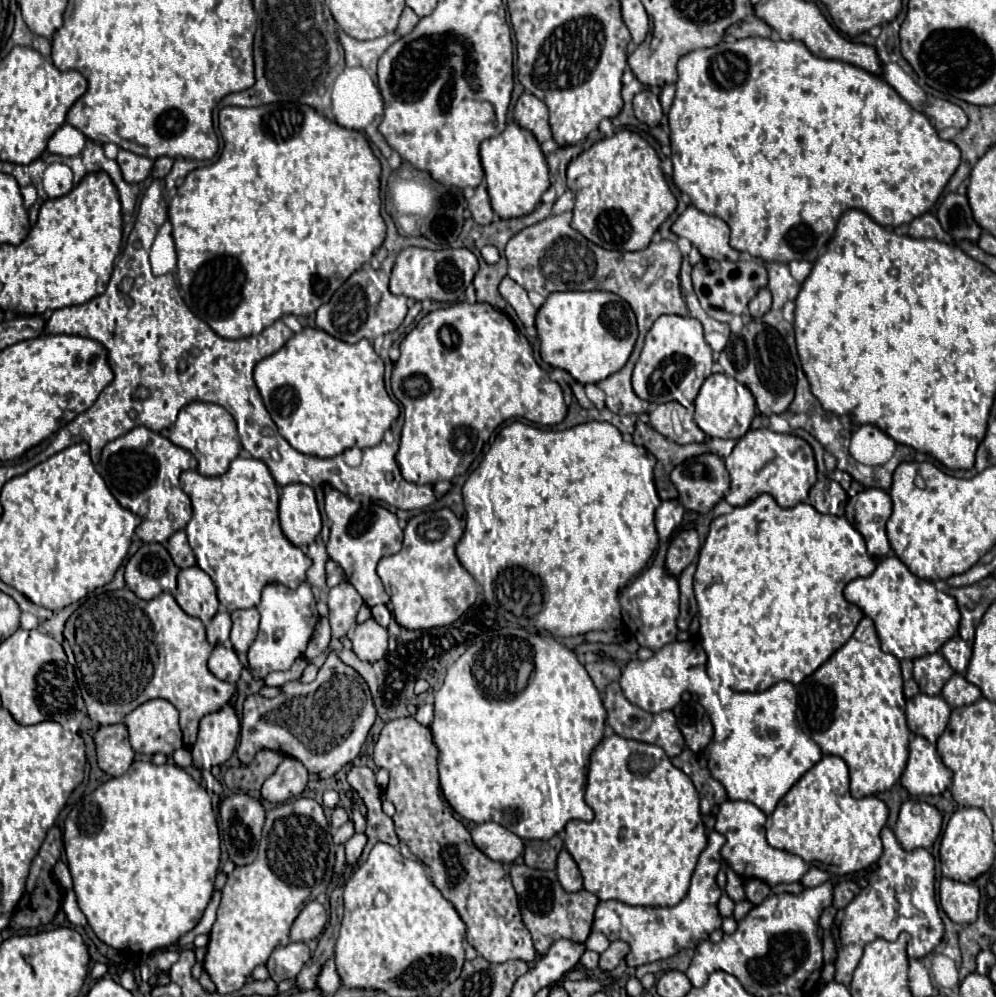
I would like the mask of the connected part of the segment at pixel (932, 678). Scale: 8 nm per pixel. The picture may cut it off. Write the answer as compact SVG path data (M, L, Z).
M940 652L914 660L914 680L918 682L920 692L928 696L938 696L952 674L954 670Z

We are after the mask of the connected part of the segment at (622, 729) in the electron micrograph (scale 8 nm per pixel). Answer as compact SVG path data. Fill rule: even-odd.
M610 682L606 686L606 694L604 694L604 706L606 706L606 712L608 712L608 724L612 726L612 730L622 736L622 738L628 738L628 740L638 740L638 742L646 742L646 744L656 744L660 746L670 758L678 756L684 748L684 738L676 726L676 718L672 712L660 712L660 714L650 714L634 704L630 704L624 694L622 694L622 688L619 682Z

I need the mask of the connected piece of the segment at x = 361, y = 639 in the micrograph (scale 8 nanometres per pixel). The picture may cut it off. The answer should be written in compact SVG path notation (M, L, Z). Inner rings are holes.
M366 620L364 624L356 626L352 646L354 646L354 654L362 662L370 662L370 664L378 662L382 660L382 656L386 656L388 632L376 620Z

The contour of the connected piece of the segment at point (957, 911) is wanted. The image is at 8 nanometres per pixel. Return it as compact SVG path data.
M942 878L940 882L940 906L952 922L972 924L978 918L980 892L974 884Z

